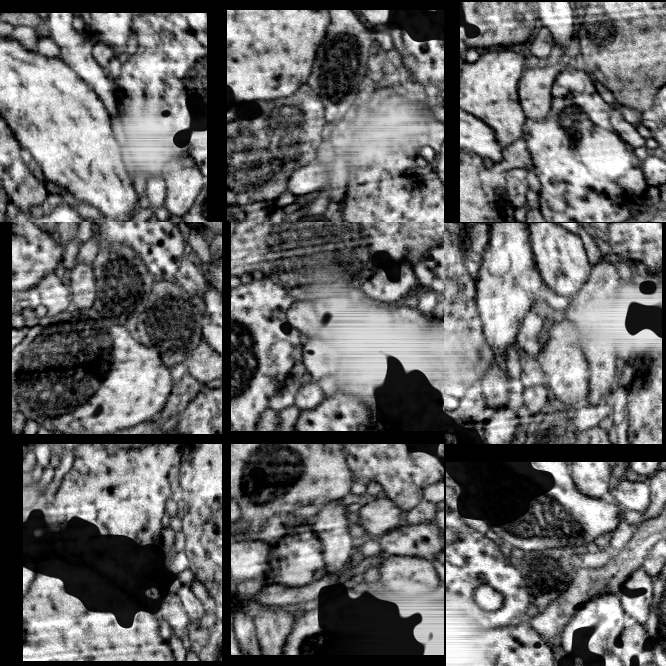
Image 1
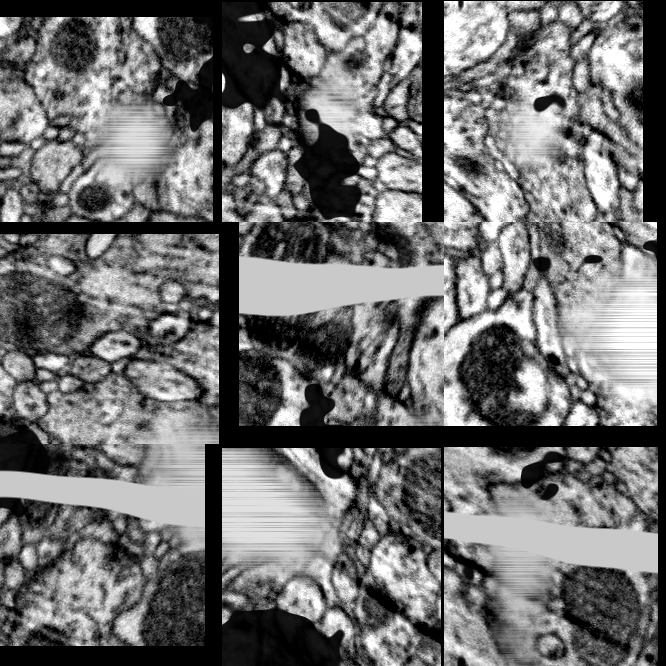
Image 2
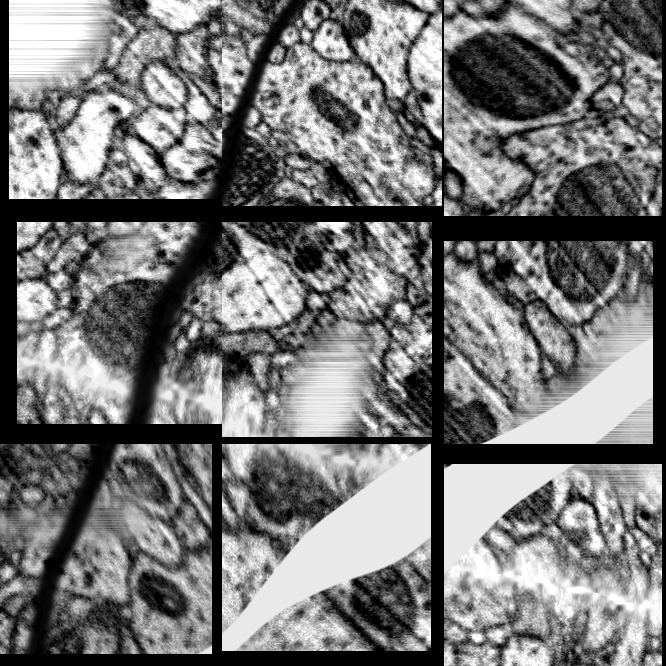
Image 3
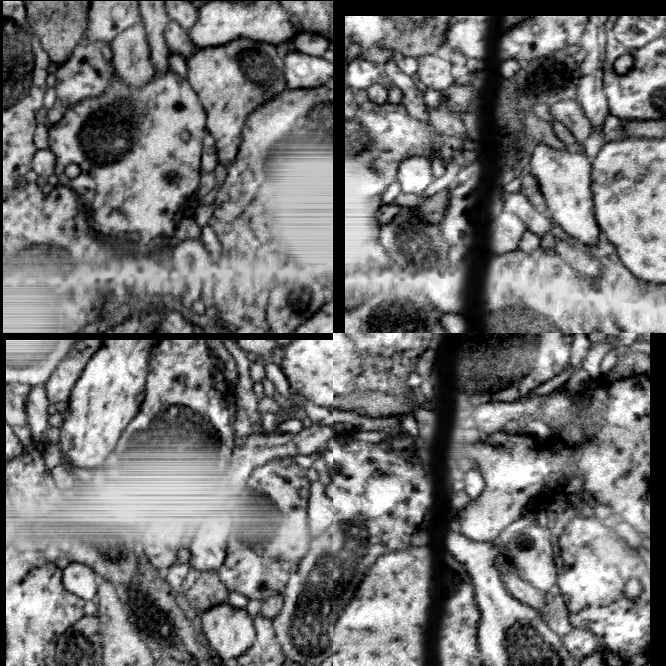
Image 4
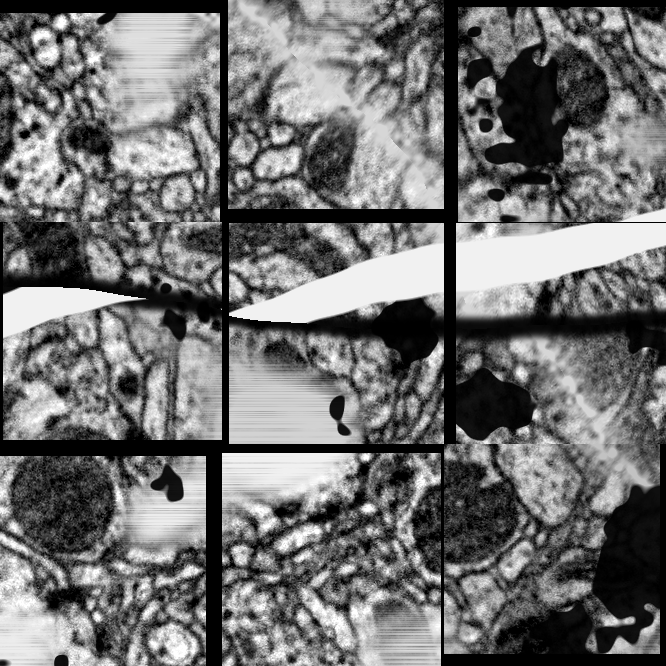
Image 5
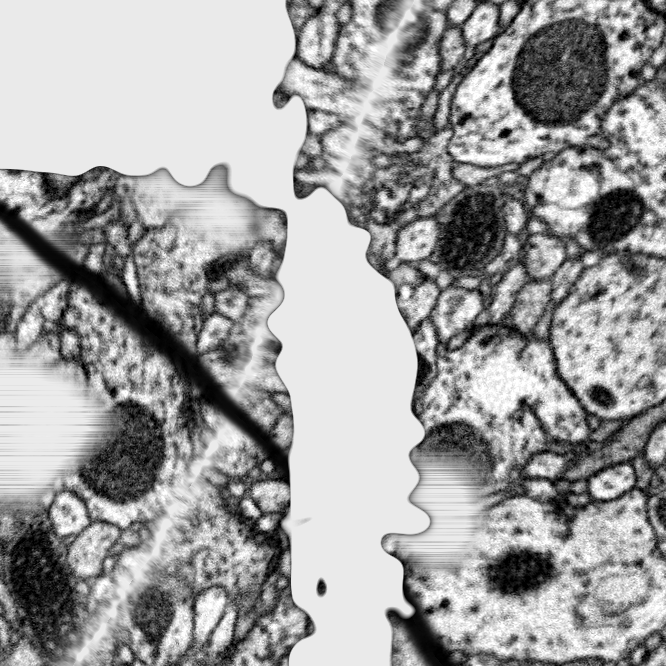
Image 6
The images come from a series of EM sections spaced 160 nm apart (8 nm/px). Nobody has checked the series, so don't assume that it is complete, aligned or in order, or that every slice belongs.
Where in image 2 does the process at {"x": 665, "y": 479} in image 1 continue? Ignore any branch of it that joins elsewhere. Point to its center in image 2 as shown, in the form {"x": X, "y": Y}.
{"x": 351, "y": 525}

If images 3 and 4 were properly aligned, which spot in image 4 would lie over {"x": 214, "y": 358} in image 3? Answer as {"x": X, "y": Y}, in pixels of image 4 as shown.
{"x": 399, "y": 426}

